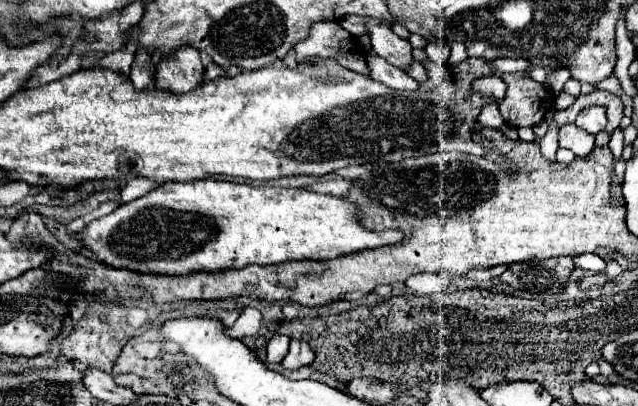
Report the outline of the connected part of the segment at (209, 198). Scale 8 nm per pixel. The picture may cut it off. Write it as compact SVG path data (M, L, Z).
M224 180L164 182L152 192L128 204L120 204L108 216L96 218L76 234L76 240L90 250L98 262L112 268L154 274L190 274L194 270L228 270L248 264L280 264L286 260L332 260L350 252L396 244L404 236L400 230L368 232L356 220L356 206L340 196L324 196L300 188L248 186Z

